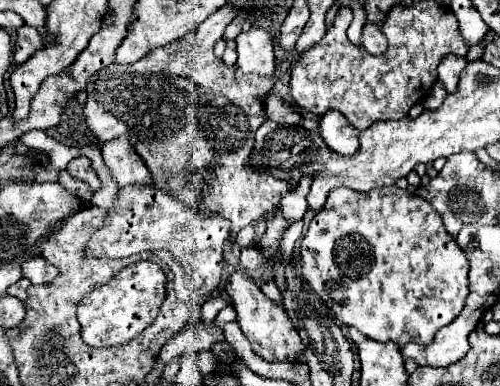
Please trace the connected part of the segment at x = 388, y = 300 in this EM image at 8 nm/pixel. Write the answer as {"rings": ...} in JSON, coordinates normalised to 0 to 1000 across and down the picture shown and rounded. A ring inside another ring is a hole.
{"rings":[[[772,482],[772,492],[736,492],[736,497],[712,497],[700,487],[672,487],[660,497],[644,549],[636,549],[624,575],[620,591],[612,601],[612,611],[604,617],[604,715],[608,725],[620,736],[620,746],[652,782],[652,793],[672,813],[672,824],[688,839],[688,845],[704,845],[712,855],[720,855],[732,876],[744,876],[752,886],[792,886],[796,896],[808,896],[816,886],[832,886],[832,891],[860,891],[872,855],[880,855],[884,845],[896,845],[928,798],[928,777],[936,767],[936,668],[924,653],[924,642],[916,637],[916,627],[892,601],[880,554],[852,528],[840,508],[832,503],[816,503],[812,492],[796,487],[796,482]]]}

